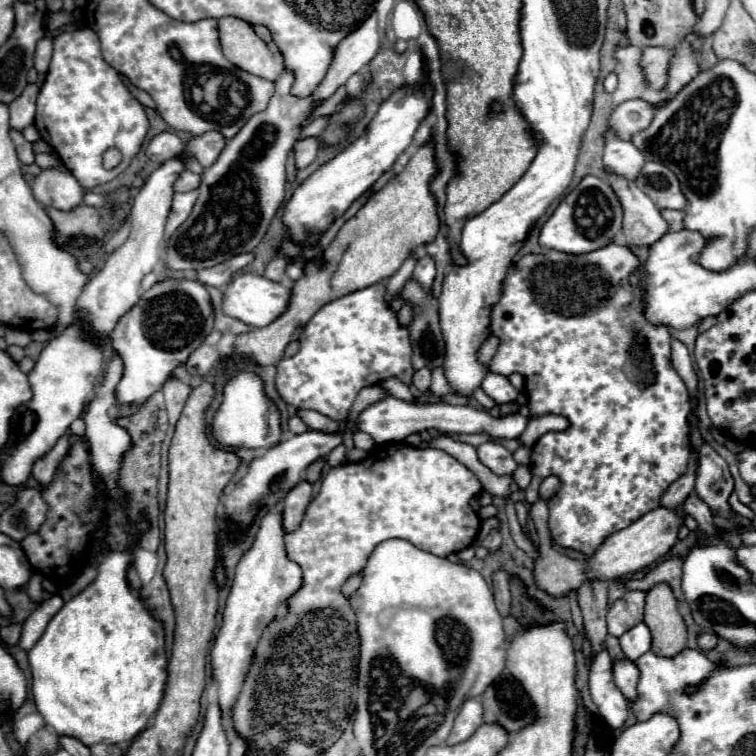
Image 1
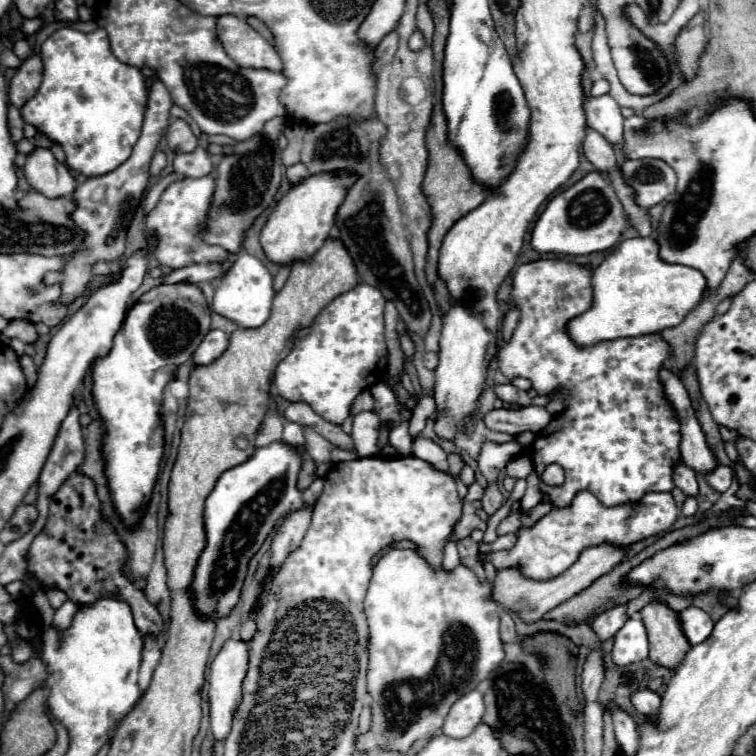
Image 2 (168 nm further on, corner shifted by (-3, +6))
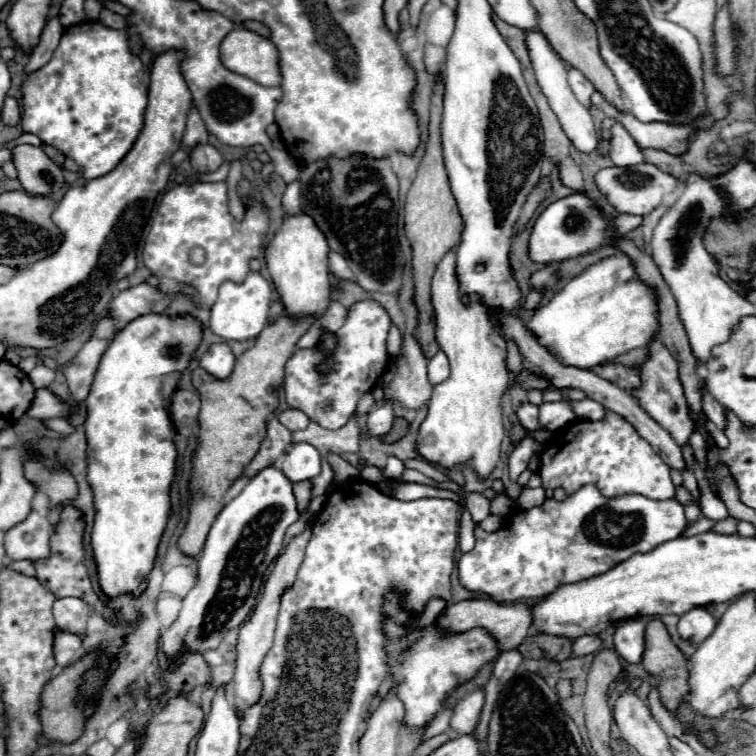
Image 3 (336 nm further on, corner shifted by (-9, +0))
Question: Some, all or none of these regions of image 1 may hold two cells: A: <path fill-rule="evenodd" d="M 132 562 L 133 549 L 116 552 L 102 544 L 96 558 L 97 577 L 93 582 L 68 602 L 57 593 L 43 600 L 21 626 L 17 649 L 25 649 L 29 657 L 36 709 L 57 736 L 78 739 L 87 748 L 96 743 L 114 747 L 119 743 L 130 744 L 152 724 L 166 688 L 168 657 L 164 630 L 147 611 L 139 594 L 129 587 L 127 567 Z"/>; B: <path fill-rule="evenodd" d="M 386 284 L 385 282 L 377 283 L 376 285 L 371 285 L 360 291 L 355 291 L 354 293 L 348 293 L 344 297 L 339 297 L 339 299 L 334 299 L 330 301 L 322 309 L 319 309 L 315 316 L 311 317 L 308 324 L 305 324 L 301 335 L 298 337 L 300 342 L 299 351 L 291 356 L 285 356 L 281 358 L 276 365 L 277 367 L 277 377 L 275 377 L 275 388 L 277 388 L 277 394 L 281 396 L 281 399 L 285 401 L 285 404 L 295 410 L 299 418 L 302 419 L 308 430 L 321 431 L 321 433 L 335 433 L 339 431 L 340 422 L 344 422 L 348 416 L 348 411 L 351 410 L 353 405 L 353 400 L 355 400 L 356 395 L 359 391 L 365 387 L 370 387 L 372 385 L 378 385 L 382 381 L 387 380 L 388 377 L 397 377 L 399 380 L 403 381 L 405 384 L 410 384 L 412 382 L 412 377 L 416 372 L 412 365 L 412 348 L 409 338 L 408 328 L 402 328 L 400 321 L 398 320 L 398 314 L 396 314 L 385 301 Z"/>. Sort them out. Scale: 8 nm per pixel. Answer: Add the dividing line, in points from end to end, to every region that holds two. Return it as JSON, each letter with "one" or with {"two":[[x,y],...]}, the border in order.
{"A":{"two":[[64,602],[46,624],[41,636],[26,650]]},"B":{"two":[[295,410],[298,408],[317,410],[339,422]]}}

